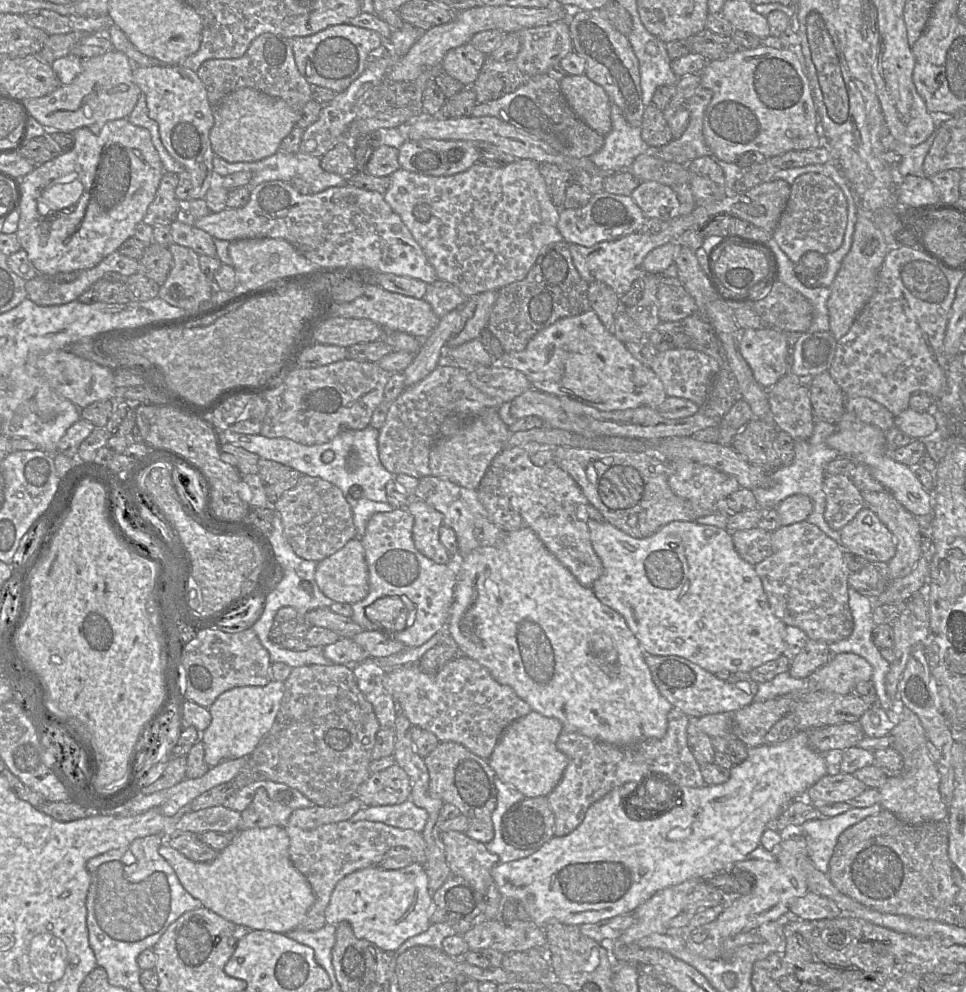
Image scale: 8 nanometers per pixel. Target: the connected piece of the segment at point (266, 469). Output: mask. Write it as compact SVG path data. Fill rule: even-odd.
M262 458L258 461L258 474L270 505L293 488L303 475L293 468Z

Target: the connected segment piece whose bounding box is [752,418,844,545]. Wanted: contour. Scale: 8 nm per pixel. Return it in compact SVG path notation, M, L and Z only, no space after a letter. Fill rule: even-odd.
M814 418L812 435L806 440L794 440L794 461L790 465L783 465L772 472L770 474L770 485L768 487L759 487L752 491L757 500L758 508L761 510L776 509L779 503L793 495L808 496L813 502L813 510L806 521L817 526L838 545L844 545L841 541L839 531L831 529L824 519L826 496L822 486L825 478L825 467L829 462L833 461L838 456L841 456L826 443L827 438L835 431L835 429L835 424Z

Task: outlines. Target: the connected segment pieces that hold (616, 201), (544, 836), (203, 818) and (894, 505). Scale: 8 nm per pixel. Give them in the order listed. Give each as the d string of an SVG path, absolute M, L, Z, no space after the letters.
M605 190L592 195L589 202L577 209L560 208L558 230L568 244L591 247L599 242L614 241L635 233L646 217L631 196L617 195Z
M495 775L497 804L492 813L494 838L485 844L499 857L500 863L526 858L554 837L555 816L547 797L526 798L515 786L506 784Z
M223 805L212 806L182 814L176 823L176 832L201 834L206 831L237 832L241 812Z
M888 490L860 492L865 506L878 516L895 539L896 553L888 562L892 581L907 576L921 556L920 526L916 517Z

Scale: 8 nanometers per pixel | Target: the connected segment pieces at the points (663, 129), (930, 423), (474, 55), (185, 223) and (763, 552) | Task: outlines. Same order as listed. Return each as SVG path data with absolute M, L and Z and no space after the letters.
M654 104L644 108L641 122L641 137L650 149L658 149L673 139L663 112Z
M908 408L894 418L894 424L911 439L934 436L938 428L938 415L934 410L916 411Z
M466 43L449 50L440 67L464 87L470 87L476 80L486 58L486 54Z
M176 219L170 224L173 242L194 250L199 256L217 256L214 238L191 223L191 219Z
M755 527L730 533L732 533L737 553L752 566L757 565L773 553L771 532Z

